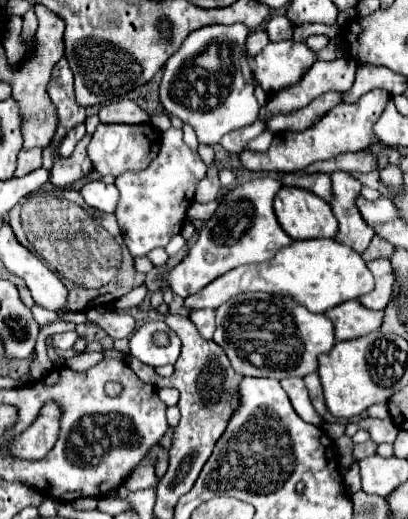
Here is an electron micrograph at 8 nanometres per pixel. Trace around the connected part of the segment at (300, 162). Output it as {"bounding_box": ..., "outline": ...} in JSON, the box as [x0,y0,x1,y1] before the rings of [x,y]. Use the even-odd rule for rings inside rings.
{"bounding_box":[240,90,390,172],"outline":[[[370,90],[354,104],[338,104],[334,106],[320,122],[310,126],[304,132],[280,132],[274,136],[270,148],[266,152],[240,152],[240,162],[248,170],[272,170],[272,172],[294,172],[304,170],[306,166],[318,160],[330,160],[344,152],[358,152],[374,144],[372,126],[378,122],[390,94],[386,90]]]}

